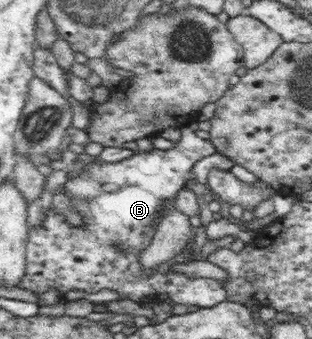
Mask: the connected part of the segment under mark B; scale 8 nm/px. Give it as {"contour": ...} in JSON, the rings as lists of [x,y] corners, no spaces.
{"contour":[[[196,121],[181,128],[182,137],[172,149],[154,148],[148,152],[132,154],[114,163],[98,160],[85,165],[82,171],[76,166],[72,175],[67,177],[64,183],[64,194],[68,197],[72,209],[82,217],[82,225],[80,227],[70,225],[68,219],[51,206],[44,213],[42,223],[29,230],[25,272],[18,280],[17,287],[37,296],[56,289],[61,297],[68,291],[84,291],[90,295],[100,293],[100,291],[114,291],[116,295],[122,295],[120,299],[128,299],[134,303],[147,303],[148,299],[154,299],[148,295],[170,295],[168,299],[176,305],[195,305],[198,308],[212,308],[220,302],[227,301],[228,293],[218,280],[208,277],[190,277],[180,271],[171,271],[169,267],[165,271],[158,270],[158,268],[145,269],[141,264],[141,255],[150,247],[158,223],[162,219],[162,209],[165,209],[170,199],[175,199],[180,189],[193,181],[192,166],[203,157],[216,153],[213,143],[209,139],[196,135],[196,129],[198,129]]]}

